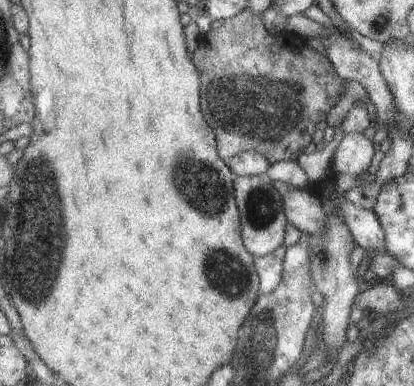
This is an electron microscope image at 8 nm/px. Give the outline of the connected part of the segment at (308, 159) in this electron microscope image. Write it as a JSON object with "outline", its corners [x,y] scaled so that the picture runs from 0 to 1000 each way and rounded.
{"outline":[[[819,326],[809,329],[804,342],[807,350],[802,352],[802,363],[797,363],[792,373],[775,373],[768,381],[768,389],[754,399],[734,399],[725,394],[713,415],[727,440],[737,446],[746,472],[763,472],[763,466],[783,464],[783,440],[787,440],[792,425],[797,425],[804,389],[833,350]]]}

